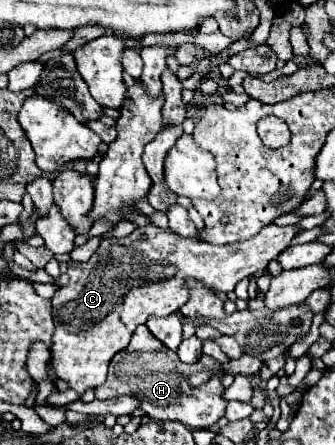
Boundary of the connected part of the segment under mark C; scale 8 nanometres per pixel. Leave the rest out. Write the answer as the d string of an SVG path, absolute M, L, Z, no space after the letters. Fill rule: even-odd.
M149 223L137 227L127 237L103 239L87 263L71 261L67 265L69 283L57 289L51 299L55 335L49 367L77 395L103 385L109 361L129 345L137 325L147 323L151 315L165 317L175 313L187 301L189 291L185 281L189 277L201 281L211 291L231 293L241 279L263 273L267 263L277 259L299 233L297 225L267 225L247 241L211 245L179 237L169 229Z

